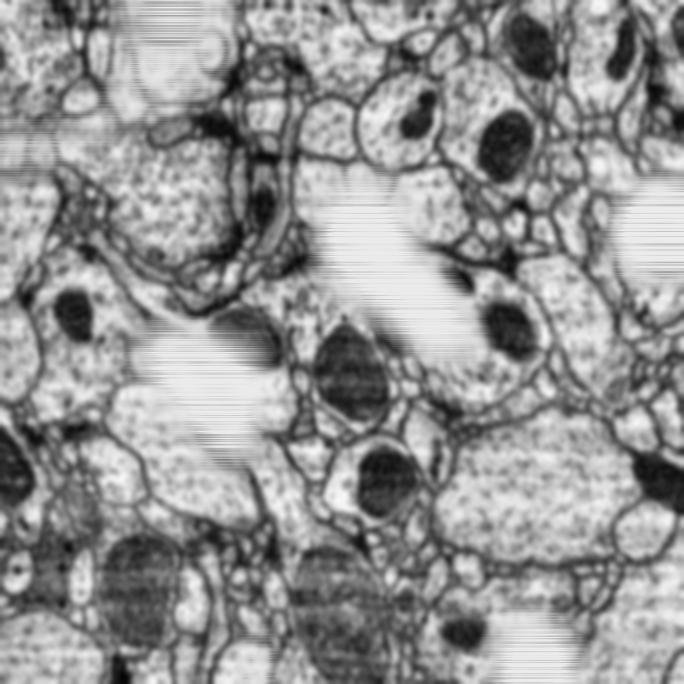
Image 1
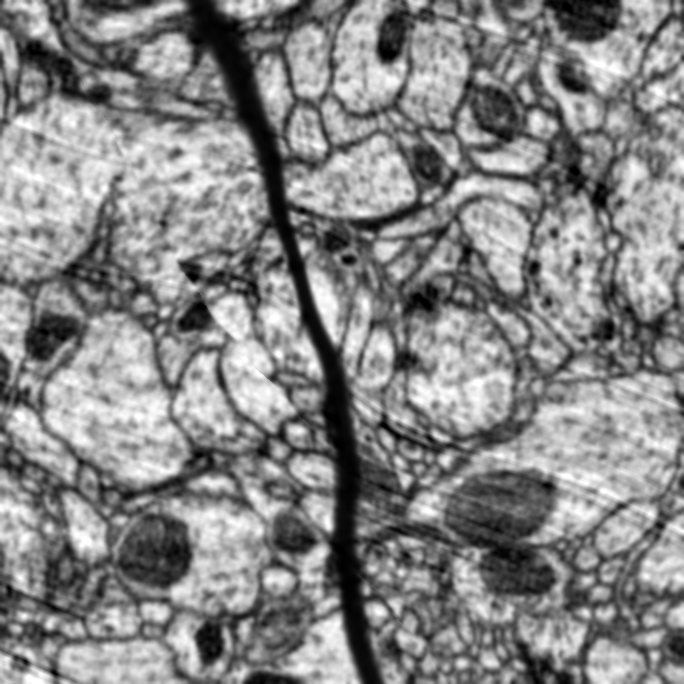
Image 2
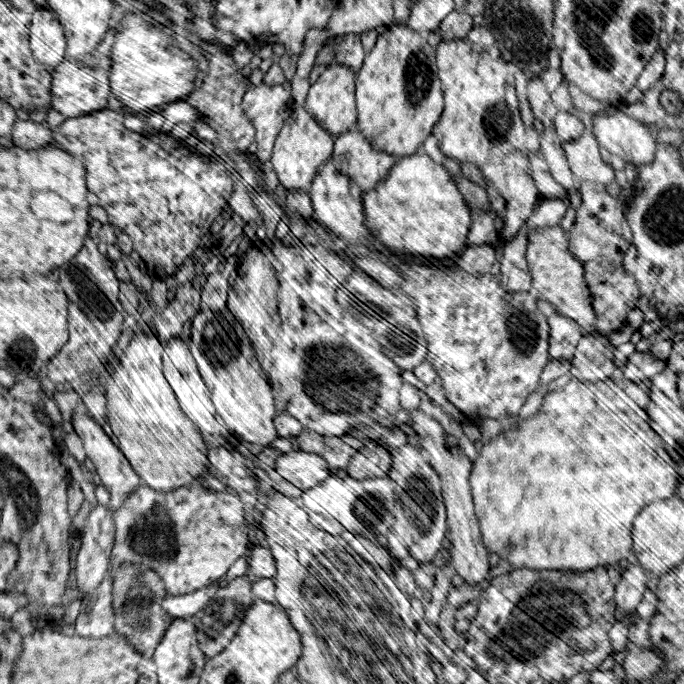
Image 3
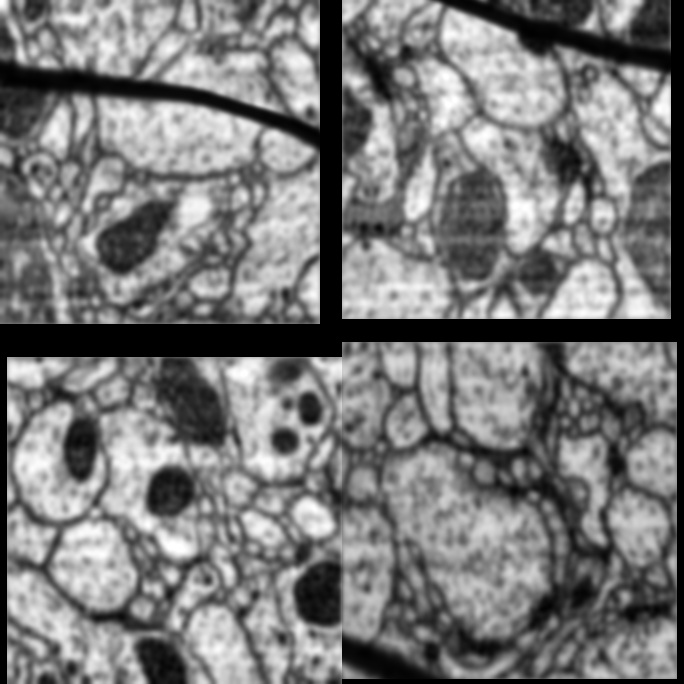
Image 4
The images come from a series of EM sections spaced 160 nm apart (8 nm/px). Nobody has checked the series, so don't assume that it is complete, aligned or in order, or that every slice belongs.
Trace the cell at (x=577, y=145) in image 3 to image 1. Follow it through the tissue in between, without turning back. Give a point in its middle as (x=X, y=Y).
(x=608, y=168)

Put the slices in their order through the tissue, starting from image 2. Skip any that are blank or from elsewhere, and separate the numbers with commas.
2, 3, 4, 1

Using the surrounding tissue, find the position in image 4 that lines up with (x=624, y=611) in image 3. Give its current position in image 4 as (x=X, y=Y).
(x=242, y=209)

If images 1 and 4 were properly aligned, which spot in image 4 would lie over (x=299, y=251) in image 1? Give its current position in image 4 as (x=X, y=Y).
(x=629, y=605)

